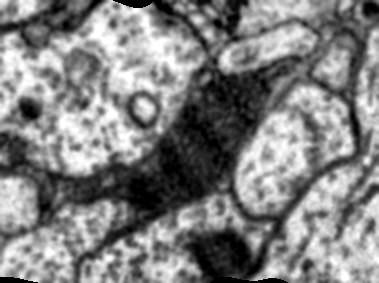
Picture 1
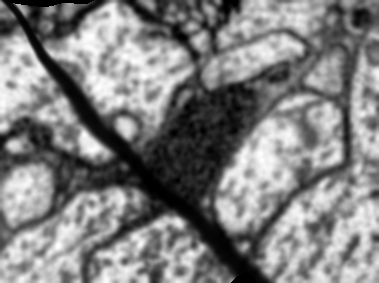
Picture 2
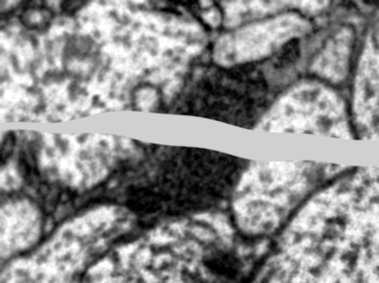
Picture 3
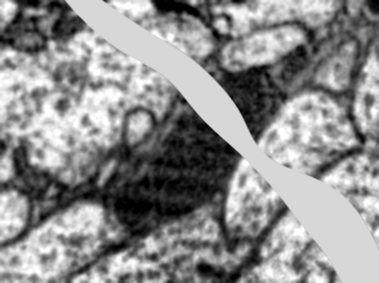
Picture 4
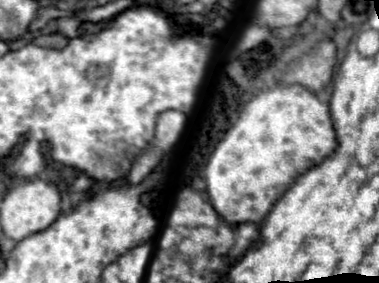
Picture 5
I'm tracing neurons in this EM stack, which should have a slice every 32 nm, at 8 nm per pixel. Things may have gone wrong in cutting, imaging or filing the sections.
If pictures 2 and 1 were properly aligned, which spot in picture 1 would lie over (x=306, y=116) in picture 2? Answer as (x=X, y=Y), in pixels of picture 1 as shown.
(x=313, y=110)

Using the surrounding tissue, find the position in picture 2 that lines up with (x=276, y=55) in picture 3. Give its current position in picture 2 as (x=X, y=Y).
(x=267, y=76)

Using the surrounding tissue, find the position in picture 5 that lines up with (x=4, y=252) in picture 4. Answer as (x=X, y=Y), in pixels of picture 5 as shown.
(x=36, y=241)

